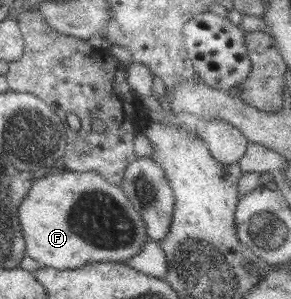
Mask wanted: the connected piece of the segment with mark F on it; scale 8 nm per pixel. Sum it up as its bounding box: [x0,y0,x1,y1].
[17,169,150,270]

